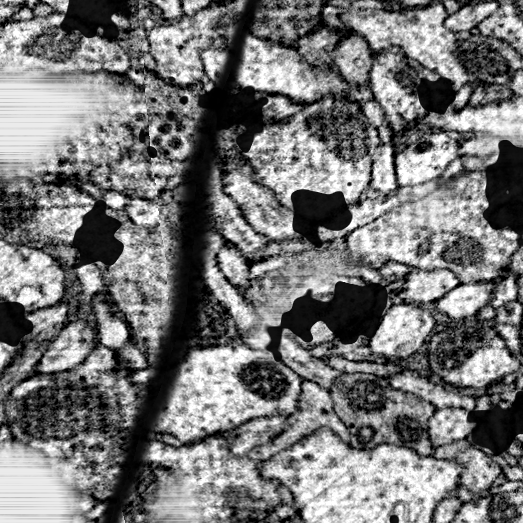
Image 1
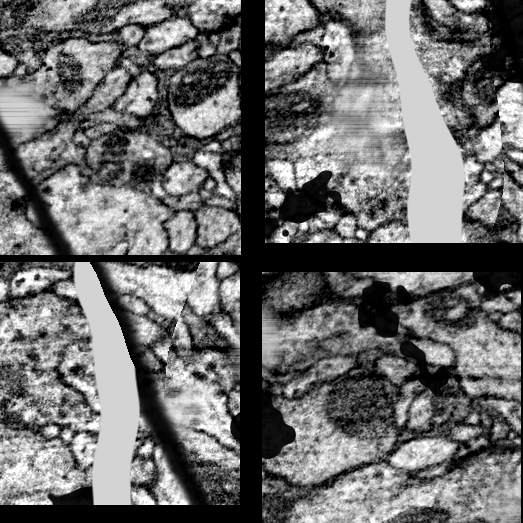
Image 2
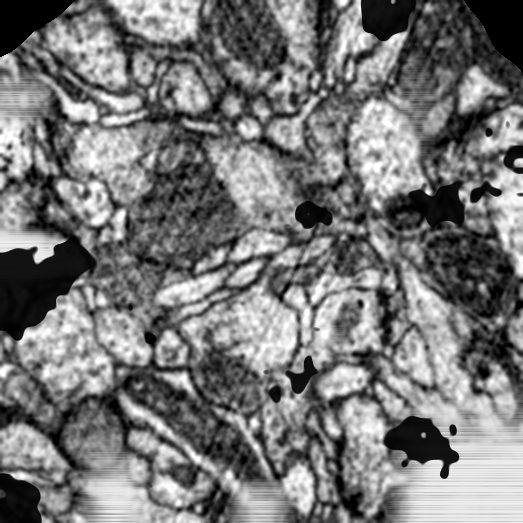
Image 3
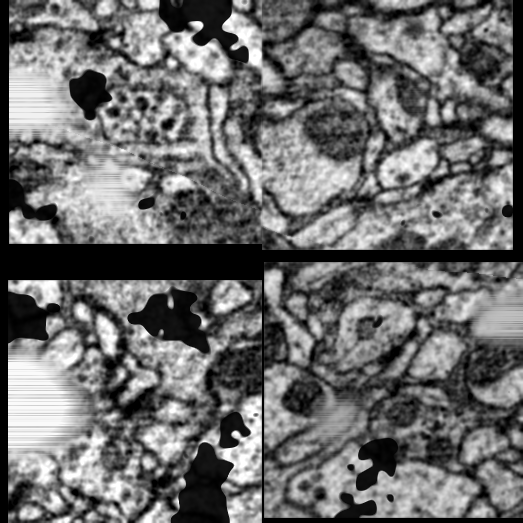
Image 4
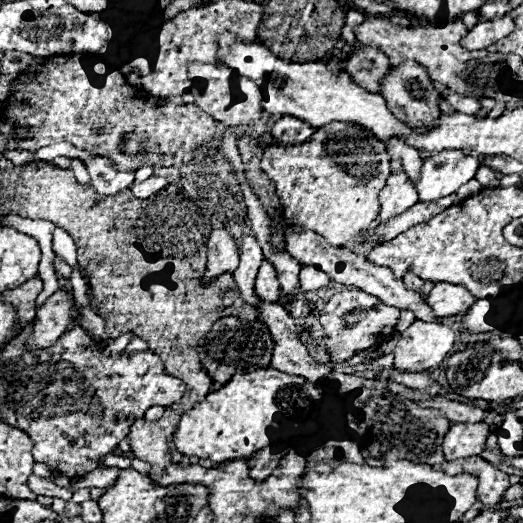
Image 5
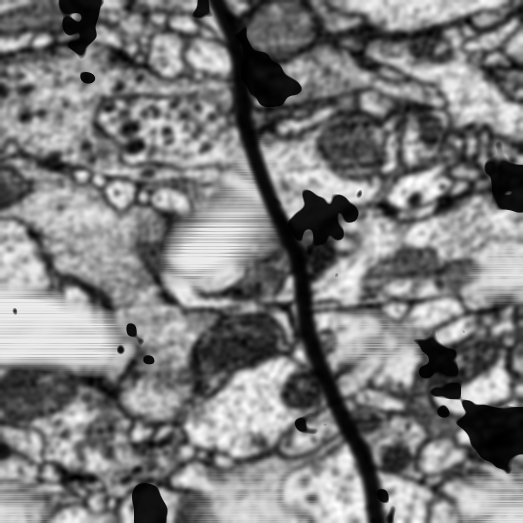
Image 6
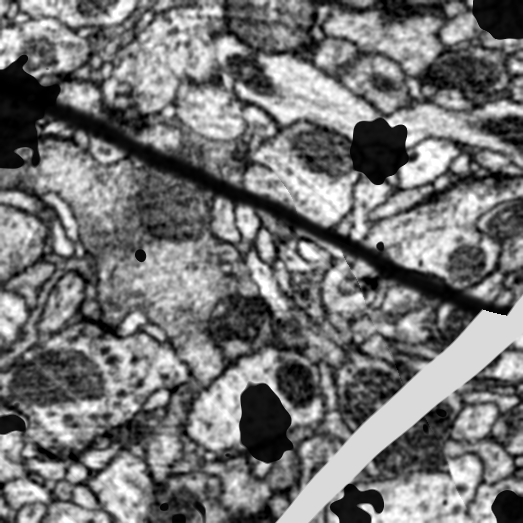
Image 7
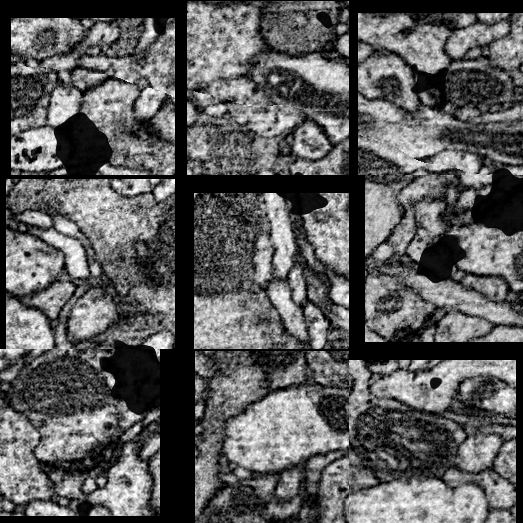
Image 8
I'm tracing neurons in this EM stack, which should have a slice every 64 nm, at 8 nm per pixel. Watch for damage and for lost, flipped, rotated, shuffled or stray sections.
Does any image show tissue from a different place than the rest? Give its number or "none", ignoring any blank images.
none

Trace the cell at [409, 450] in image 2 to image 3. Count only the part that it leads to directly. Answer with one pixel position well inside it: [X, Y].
[298, 482]

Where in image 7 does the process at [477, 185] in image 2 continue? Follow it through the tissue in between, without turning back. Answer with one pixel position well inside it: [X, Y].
[78, 385]

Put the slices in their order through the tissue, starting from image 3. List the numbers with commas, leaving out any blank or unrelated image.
3, 8, 7, 5, 1, 4, 6, 2

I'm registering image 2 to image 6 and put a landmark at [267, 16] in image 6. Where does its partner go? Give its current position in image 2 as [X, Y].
[280, 277]

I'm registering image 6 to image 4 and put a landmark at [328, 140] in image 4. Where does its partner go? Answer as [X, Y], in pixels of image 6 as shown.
[340, 161]

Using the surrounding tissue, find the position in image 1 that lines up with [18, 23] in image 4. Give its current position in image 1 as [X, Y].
[45, 64]

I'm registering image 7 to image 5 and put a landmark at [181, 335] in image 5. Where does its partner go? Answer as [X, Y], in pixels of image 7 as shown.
[185, 313]

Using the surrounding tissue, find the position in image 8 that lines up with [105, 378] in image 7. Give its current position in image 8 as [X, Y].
[105, 388]

